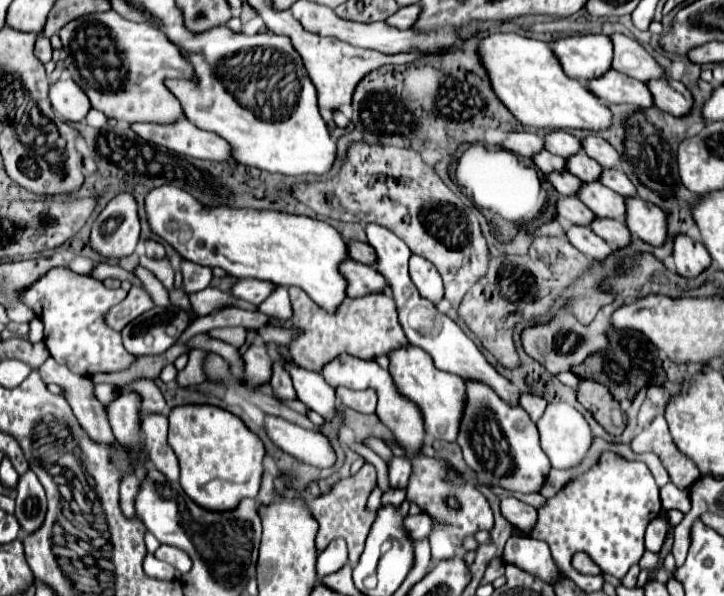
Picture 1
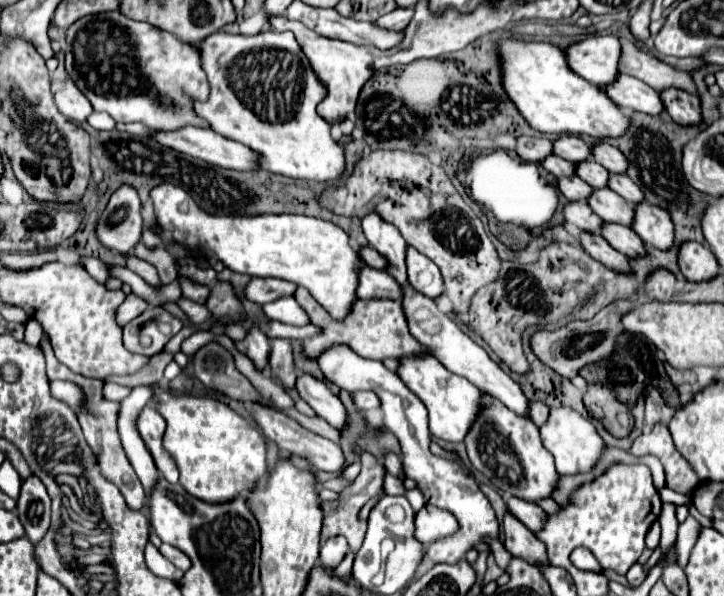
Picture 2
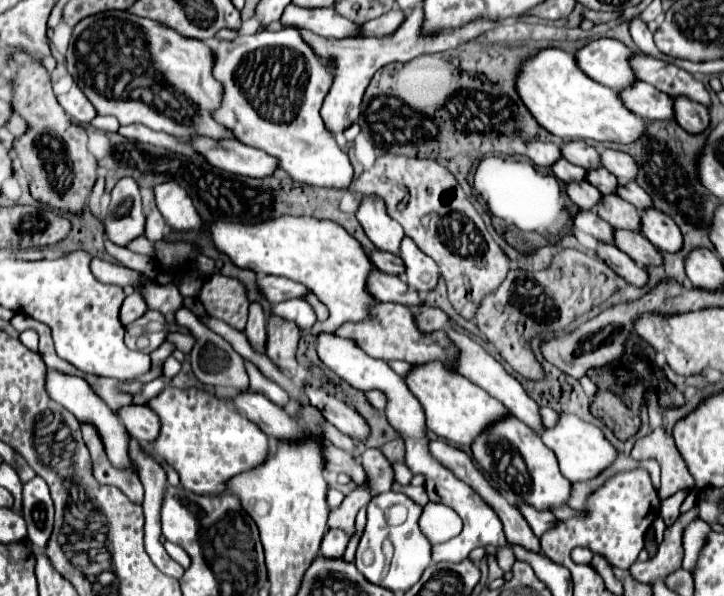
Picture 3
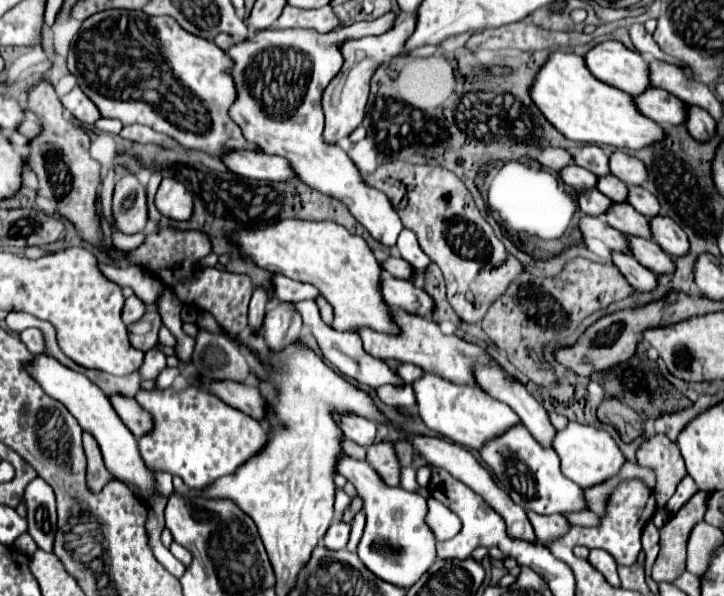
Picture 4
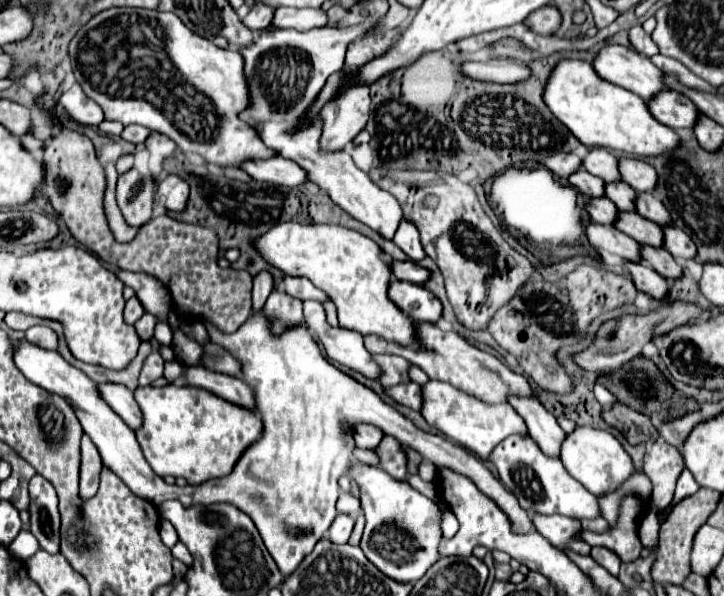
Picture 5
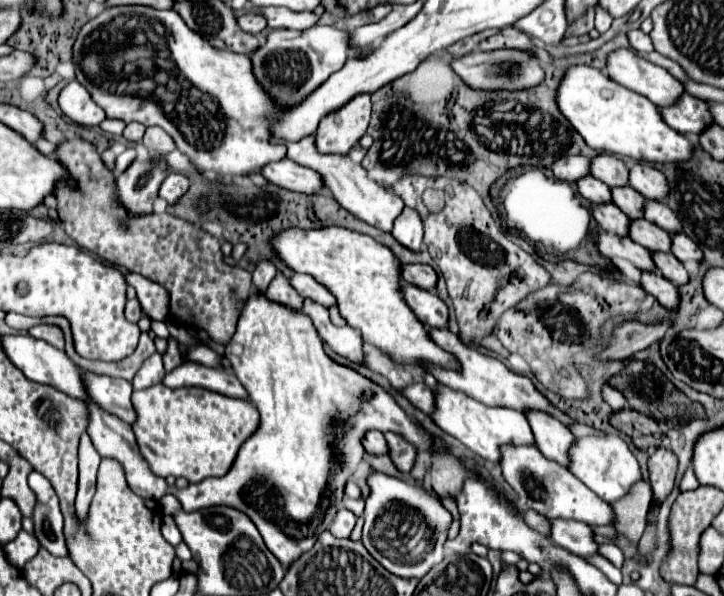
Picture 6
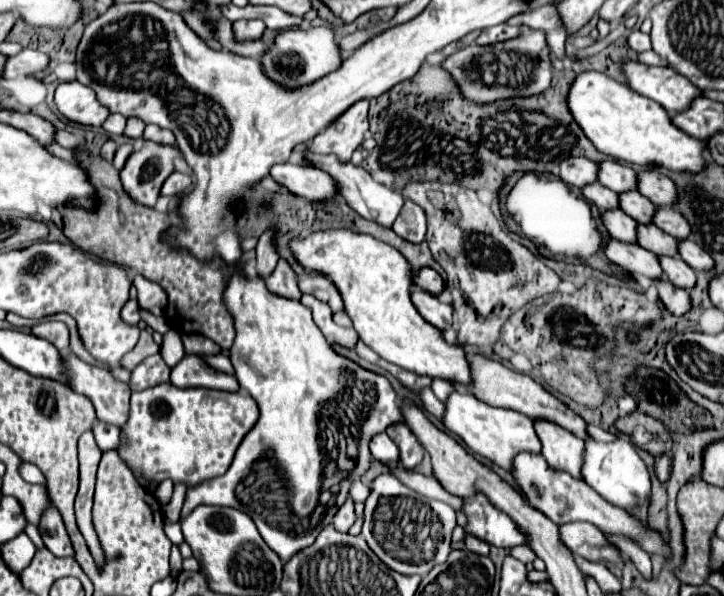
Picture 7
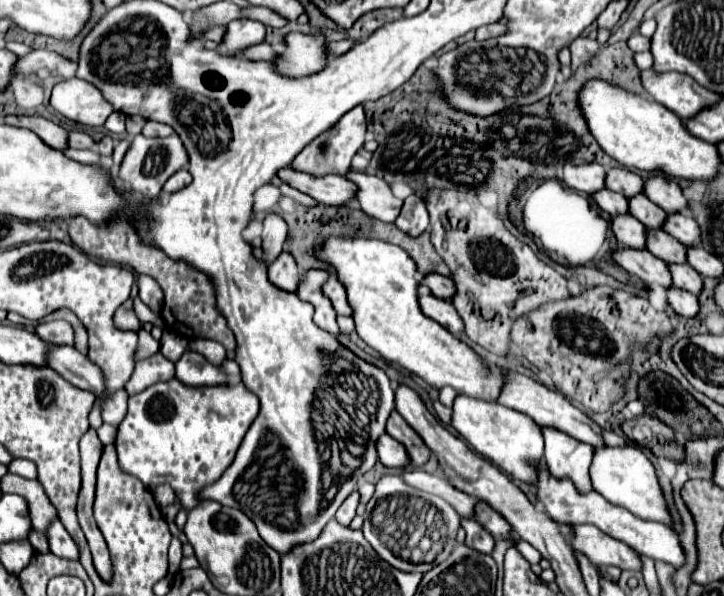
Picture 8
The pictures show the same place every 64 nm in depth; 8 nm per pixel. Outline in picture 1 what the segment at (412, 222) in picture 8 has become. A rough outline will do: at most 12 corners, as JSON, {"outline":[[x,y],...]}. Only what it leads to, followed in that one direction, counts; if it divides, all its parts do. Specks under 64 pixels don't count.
{"outline":[[410,256],[410,278],[422,298],[434,304],[444,296],[434,264]]}

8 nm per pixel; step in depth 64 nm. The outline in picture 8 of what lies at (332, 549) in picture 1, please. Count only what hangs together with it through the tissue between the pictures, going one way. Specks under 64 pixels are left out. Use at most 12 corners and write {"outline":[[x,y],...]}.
{"outline":[[352,494],[342,502],[336,520],[348,526],[356,516],[360,494]]}

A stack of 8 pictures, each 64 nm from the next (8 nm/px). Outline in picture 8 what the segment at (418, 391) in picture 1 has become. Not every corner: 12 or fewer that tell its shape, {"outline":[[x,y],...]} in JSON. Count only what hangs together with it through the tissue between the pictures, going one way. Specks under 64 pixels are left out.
{"outline":[[458,394],[452,426],[514,480],[538,482],[542,426]]}

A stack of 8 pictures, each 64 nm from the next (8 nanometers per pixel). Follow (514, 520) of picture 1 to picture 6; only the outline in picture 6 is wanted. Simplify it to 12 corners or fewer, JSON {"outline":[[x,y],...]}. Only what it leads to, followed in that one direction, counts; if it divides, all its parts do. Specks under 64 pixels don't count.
{"outline":[[550,520],[550,540],[582,558],[600,544],[588,524]]}

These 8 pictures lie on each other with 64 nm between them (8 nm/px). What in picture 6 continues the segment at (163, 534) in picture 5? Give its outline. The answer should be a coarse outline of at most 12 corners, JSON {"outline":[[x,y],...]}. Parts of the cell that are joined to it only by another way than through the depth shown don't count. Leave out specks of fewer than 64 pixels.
{"outline":[[163,516],[161,532],[165,540],[175,547],[182,536],[171,516]]}

